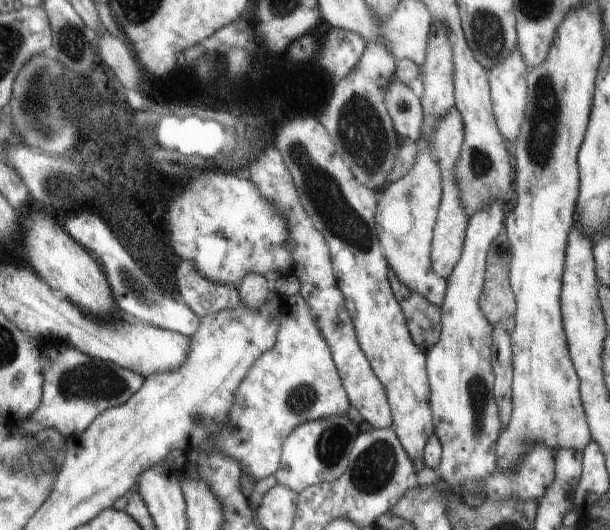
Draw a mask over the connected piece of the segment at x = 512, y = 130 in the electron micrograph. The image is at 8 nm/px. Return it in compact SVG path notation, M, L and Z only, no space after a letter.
M513 51L503 63L489 71L493 115L499 133L511 143L517 141L527 109L527 65L521 51Z

